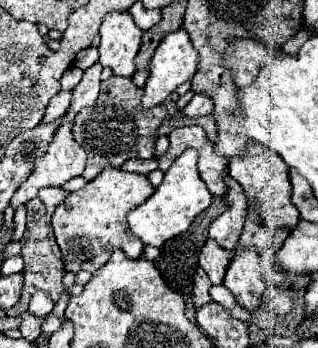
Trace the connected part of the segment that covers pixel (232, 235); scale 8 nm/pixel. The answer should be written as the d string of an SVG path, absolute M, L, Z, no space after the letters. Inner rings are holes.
M224 171L222 177L228 187L228 191L224 195L228 209L218 219L214 219L208 233L220 247L232 251L232 249L236 249L238 237L244 227L244 219L248 213L248 199L246 199L244 191L238 187L238 183L228 175L228 171Z

